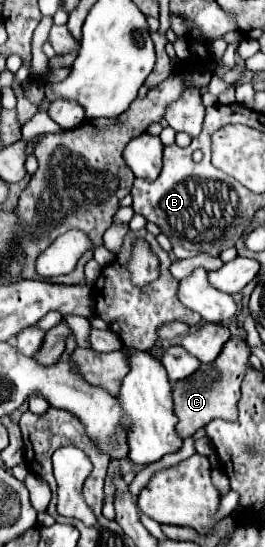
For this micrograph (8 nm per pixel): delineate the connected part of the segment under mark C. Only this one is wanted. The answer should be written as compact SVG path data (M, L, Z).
M229 339L219 353L219 357L209 363L201 365L193 375L177 381L173 385L173 403L175 403L175 415L179 419L177 423L177 435L191 437L197 429L205 427L215 417L235 417L237 401L239 401L239 385L243 379L243 371L247 369L249 361L249 345L243 339Z

